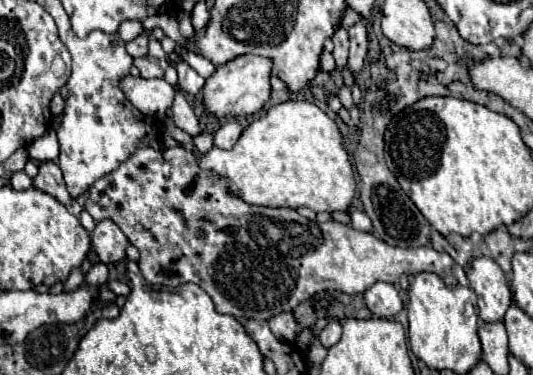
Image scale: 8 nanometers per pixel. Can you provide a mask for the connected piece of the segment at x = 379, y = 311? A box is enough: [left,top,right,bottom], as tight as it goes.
[365,283,403,317]

